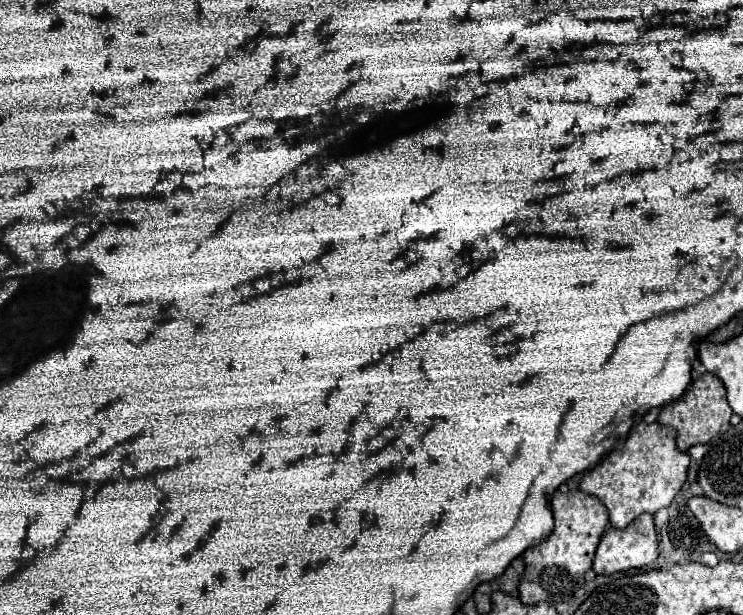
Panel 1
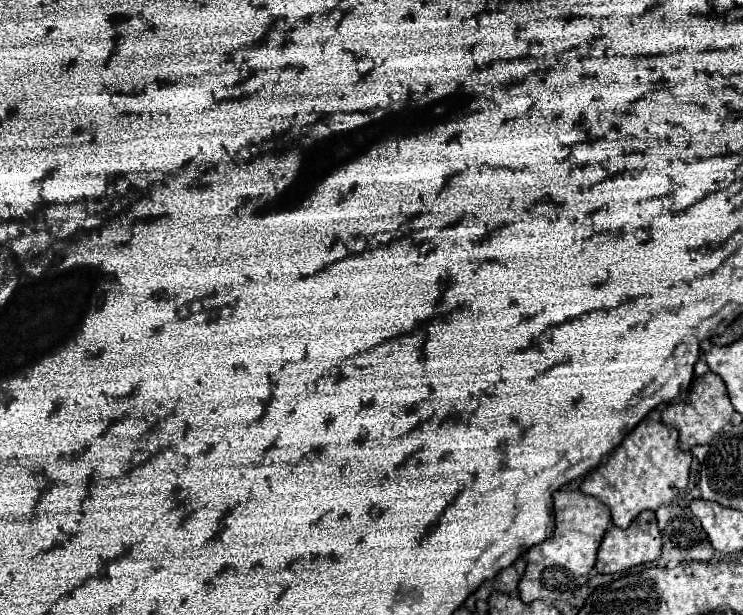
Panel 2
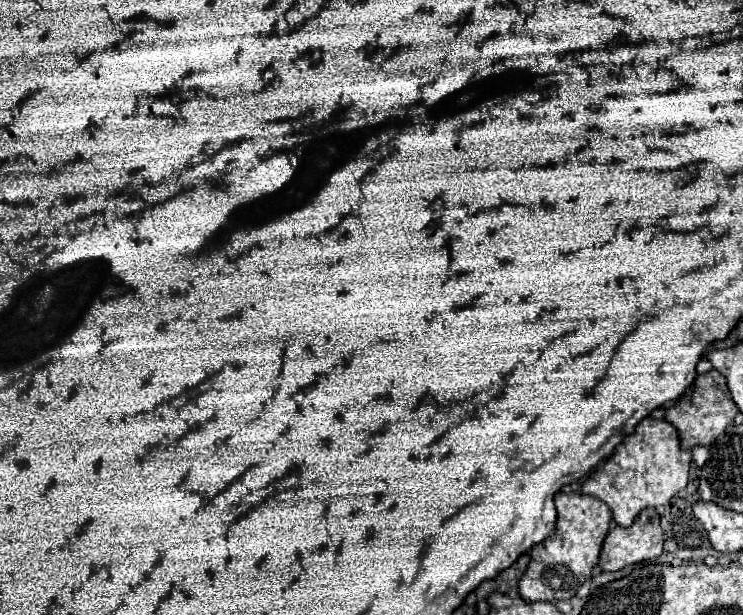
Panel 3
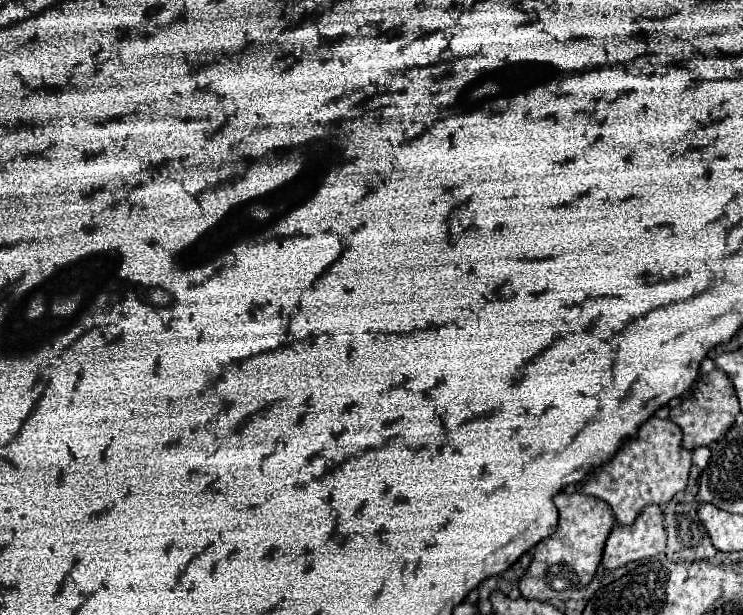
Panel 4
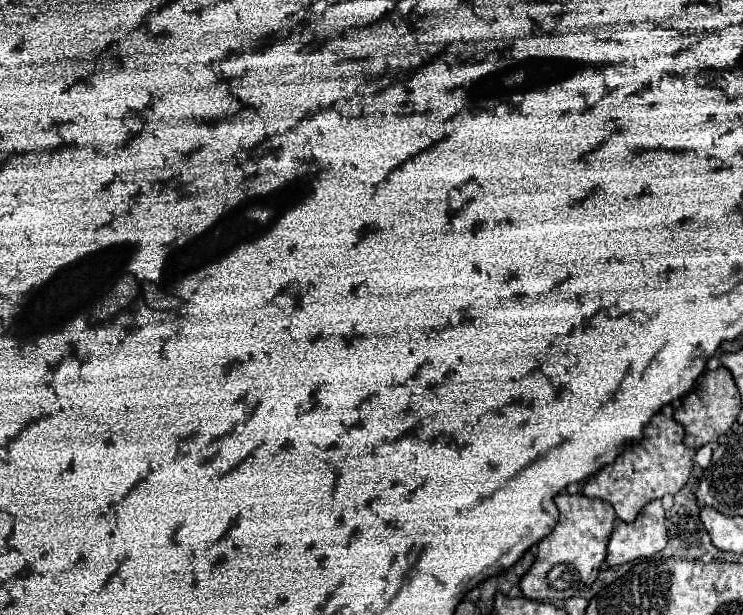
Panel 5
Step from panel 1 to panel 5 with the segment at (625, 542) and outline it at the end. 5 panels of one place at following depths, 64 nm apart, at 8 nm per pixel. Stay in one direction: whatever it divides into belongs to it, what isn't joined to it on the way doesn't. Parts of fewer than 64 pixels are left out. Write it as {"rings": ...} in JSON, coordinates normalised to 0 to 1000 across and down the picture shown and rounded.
{"rings":[[[880,813],[878,820],[867,823],[851,852],[829,852],[818,881],[816,917],[832,920],[856,907],[878,904],[894,894],[896,878],[899,868],[894,855],[894,826],[888,813]]]}

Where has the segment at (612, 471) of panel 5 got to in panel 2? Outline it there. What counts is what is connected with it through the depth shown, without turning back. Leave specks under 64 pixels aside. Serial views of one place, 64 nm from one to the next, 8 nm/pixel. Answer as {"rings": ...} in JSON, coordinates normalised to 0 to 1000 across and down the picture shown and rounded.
{"rings":[[[864,683],[859,689],[859,699],[848,702],[834,725],[829,725],[821,738],[821,745],[816,748],[816,754],[799,761],[783,784],[783,800],[802,807],[810,813],[810,820],[818,820],[821,833],[824,833],[824,849],[832,859],[845,859],[845,852],[867,829],[886,829],[888,823],[899,823],[902,813],[923,793],[926,787],[926,764],[929,764],[929,751],[931,741],[929,735],[918,735],[913,728],[913,702],[910,696],[902,696],[891,686],[880,686],[880,683]]]}

